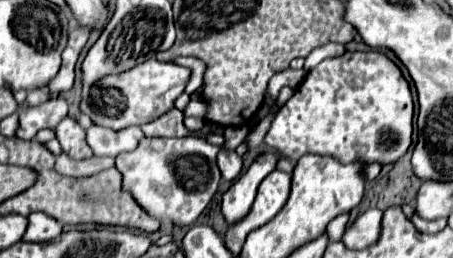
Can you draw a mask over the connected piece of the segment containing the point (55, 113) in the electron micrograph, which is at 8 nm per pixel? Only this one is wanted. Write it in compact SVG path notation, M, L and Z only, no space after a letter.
M52 96L48 102L38 104L28 110L18 110L20 126L16 136L22 140L32 140L42 128L56 128L58 122L68 114L68 104L60 96Z

